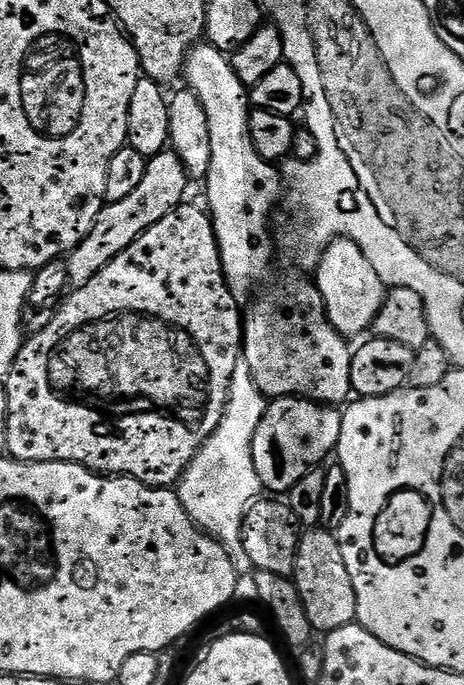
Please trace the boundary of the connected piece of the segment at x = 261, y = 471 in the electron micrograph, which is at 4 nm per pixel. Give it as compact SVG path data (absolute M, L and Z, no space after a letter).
M282 396L273 399L264 412L262 422L258 422L258 430L254 430L252 457L254 470L258 470L258 478L265 489L272 494L286 494L311 469L321 467L327 456L331 457L338 446L338 438L342 434L342 415L335 407L318 404L315 400L305 400L299 396Z

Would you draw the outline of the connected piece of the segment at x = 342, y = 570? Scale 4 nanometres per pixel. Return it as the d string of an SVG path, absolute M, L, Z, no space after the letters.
M308 530L300 537L294 583L302 598L302 606L306 606L306 618L310 618L310 626L317 633L327 634L342 626L353 623L356 619L356 599L354 586L350 582L350 573L346 571L346 562L342 562L342 550L338 546L335 535L328 530Z

